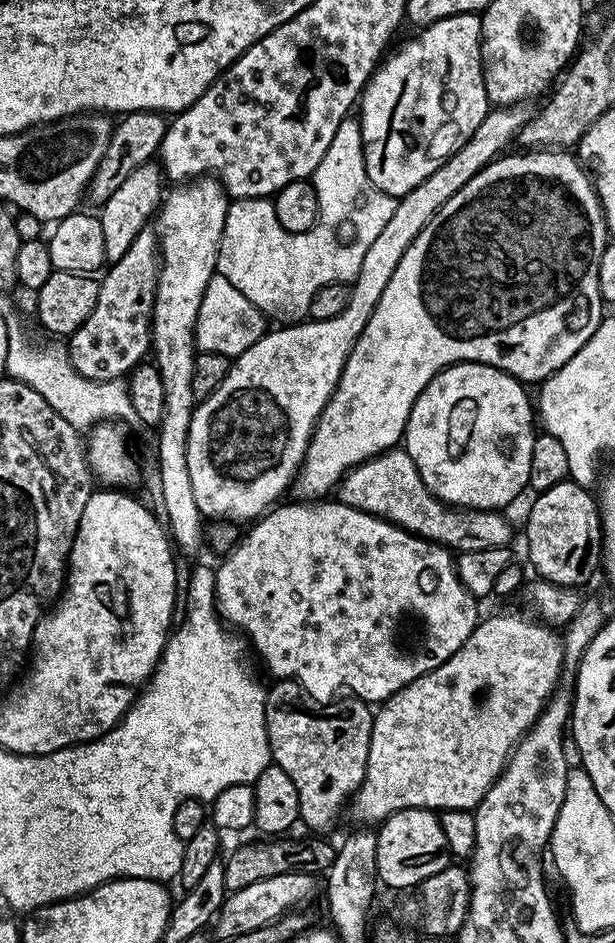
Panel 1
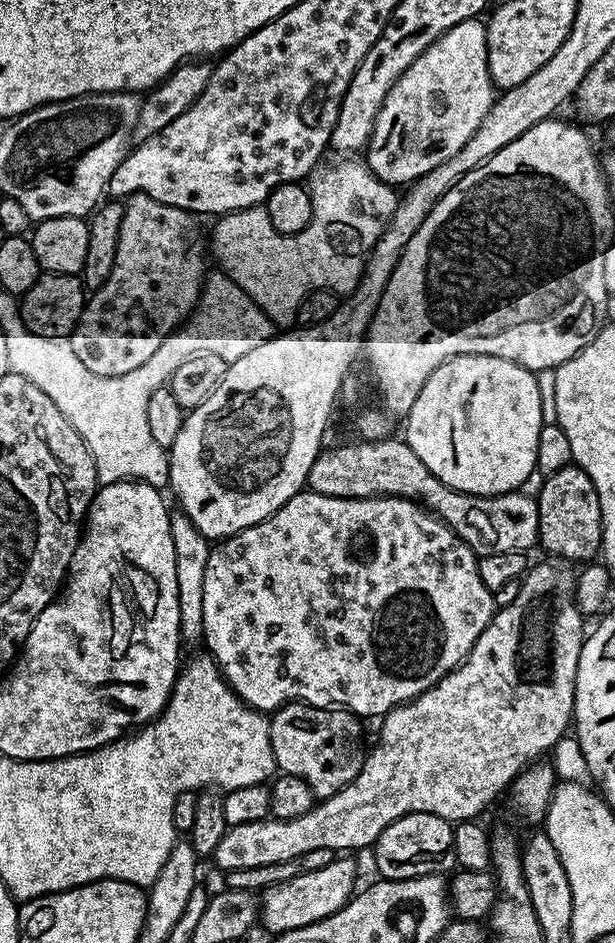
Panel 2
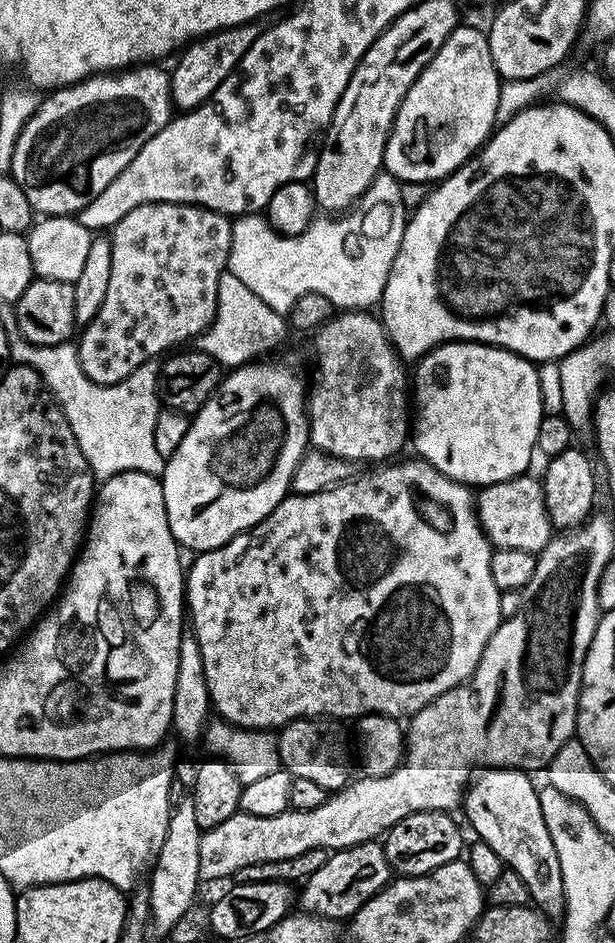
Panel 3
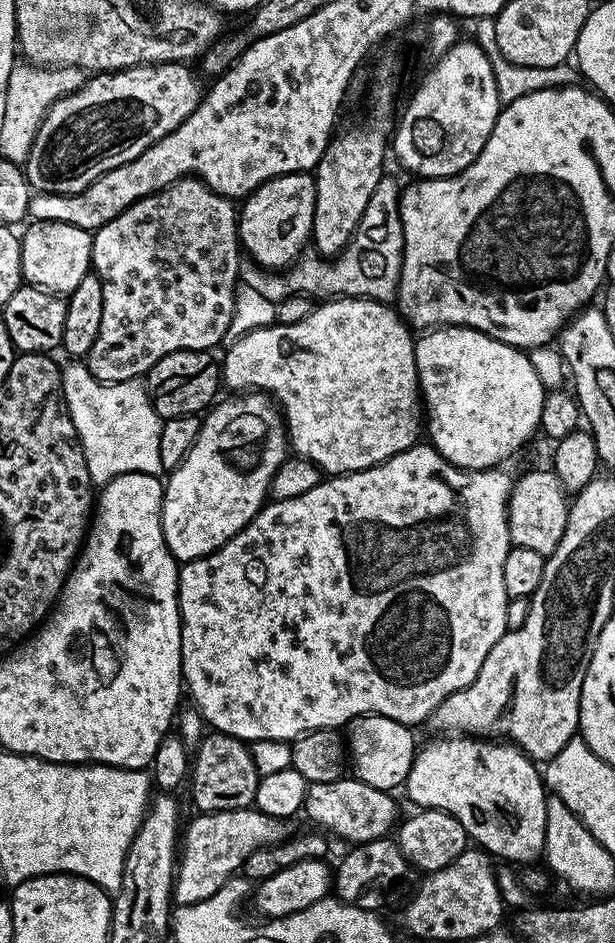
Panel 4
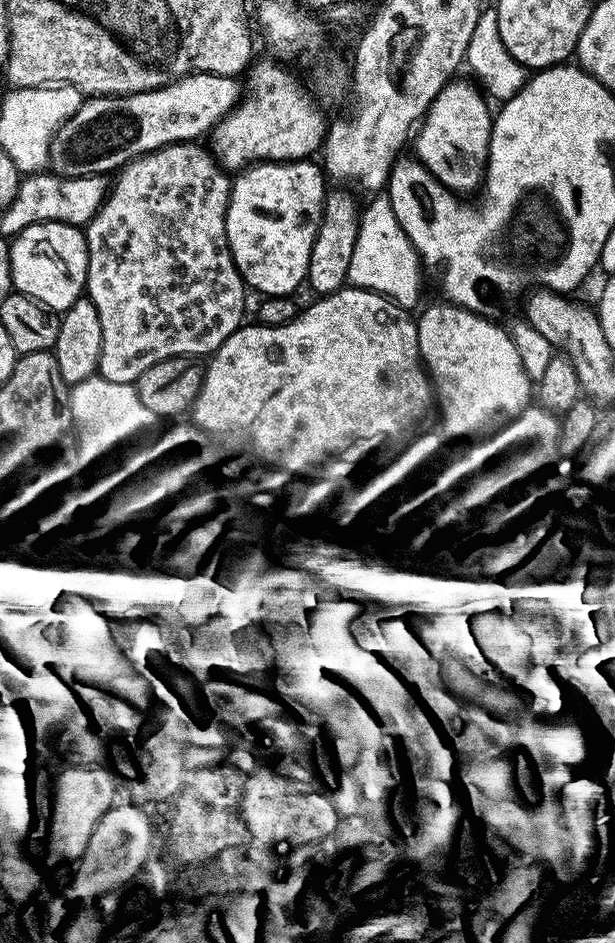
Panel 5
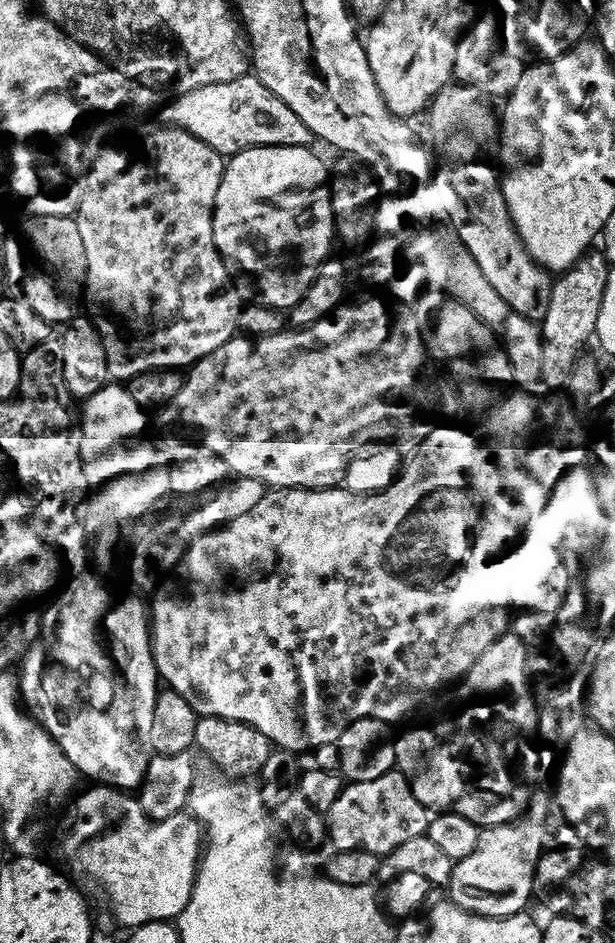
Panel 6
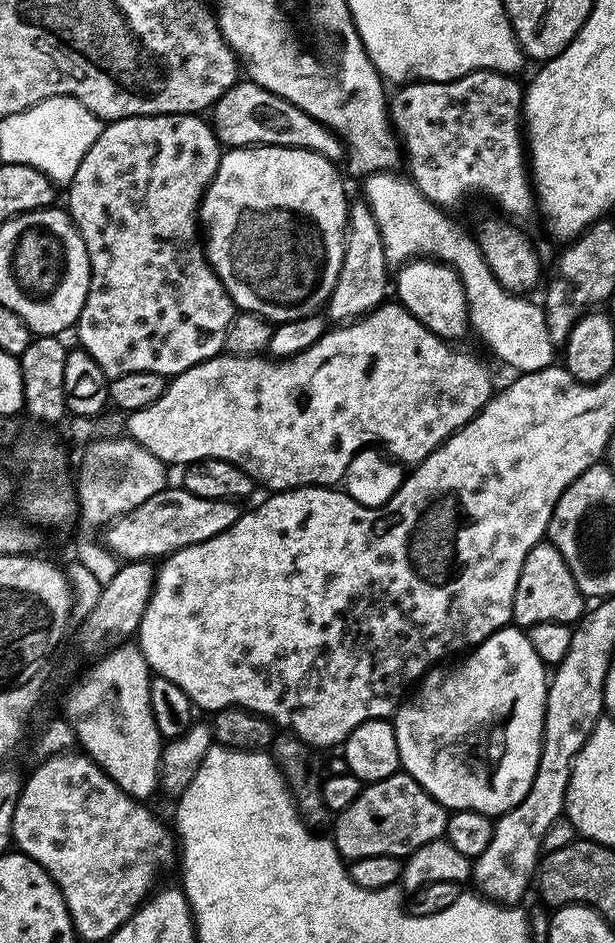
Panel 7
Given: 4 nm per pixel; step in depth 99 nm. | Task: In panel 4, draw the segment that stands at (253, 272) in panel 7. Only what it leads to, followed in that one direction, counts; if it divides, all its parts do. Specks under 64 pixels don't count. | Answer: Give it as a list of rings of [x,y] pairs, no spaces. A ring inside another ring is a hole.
[[[307,172],[276,176],[258,186],[243,201],[238,212],[238,235],[245,253],[258,260],[263,269],[284,270],[309,243],[314,222],[316,177]]]

